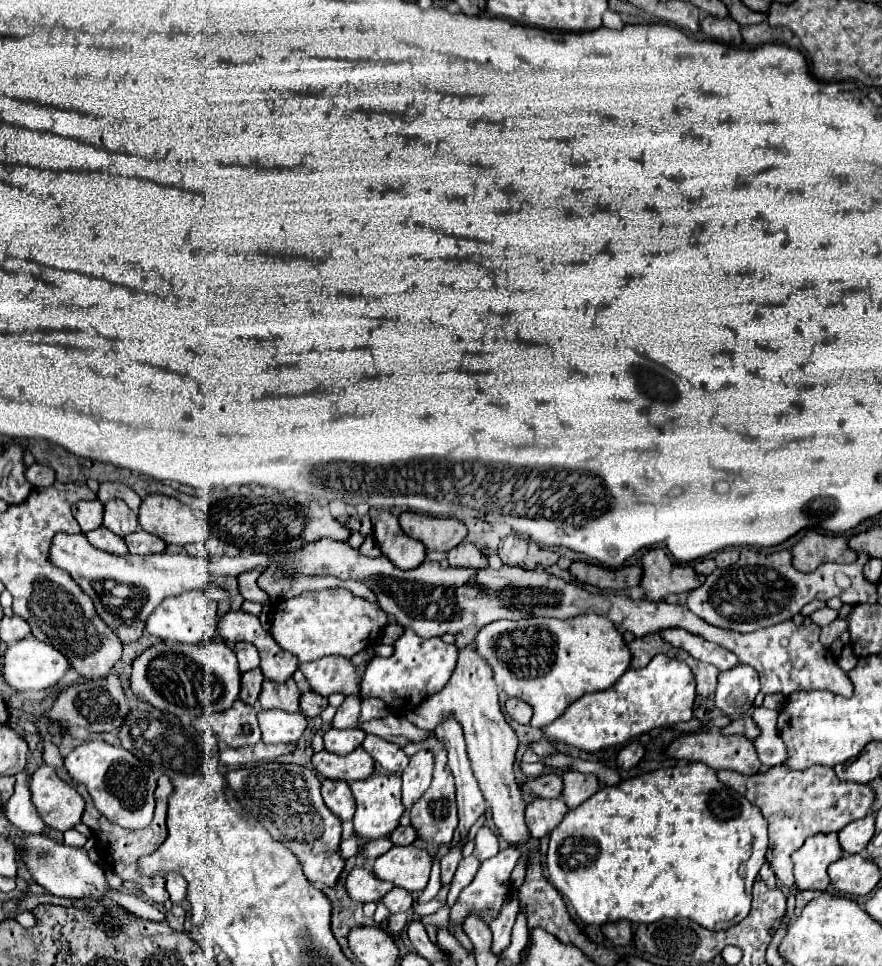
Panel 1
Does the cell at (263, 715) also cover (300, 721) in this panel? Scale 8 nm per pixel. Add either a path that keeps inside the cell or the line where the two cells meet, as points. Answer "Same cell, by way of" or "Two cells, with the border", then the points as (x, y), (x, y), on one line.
Same cell, by way of (282, 717)

